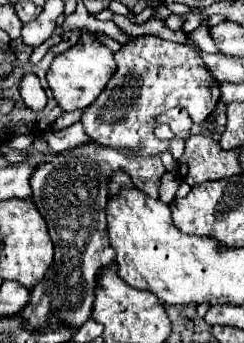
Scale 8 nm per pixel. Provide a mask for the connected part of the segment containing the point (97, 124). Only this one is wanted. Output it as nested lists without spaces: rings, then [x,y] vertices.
[[[156,35],[132,37],[128,43],[122,43],[122,49],[114,53],[116,71],[112,73],[106,89],[98,99],[84,109],[82,125],[86,135],[100,145],[122,149],[122,151],[140,151],[142,155],[158,155],[168,151],[168,141],[154,137],[154,119],[172,109],[184,107],[194,123],[202,123],[214,111],[214,85],[216,85],[216,105],[220,101],[218,83],[212,79],[204,61],[182,43],[166,41]]]

